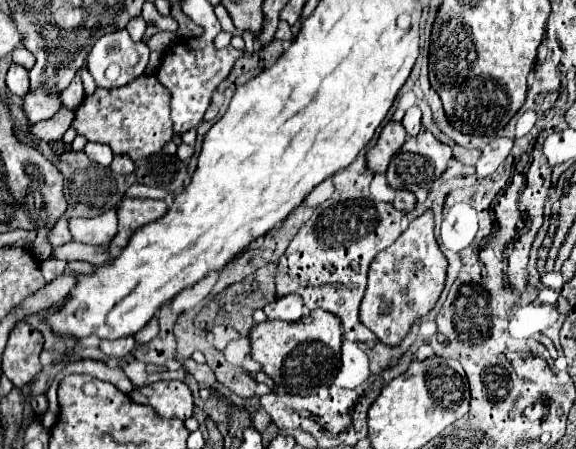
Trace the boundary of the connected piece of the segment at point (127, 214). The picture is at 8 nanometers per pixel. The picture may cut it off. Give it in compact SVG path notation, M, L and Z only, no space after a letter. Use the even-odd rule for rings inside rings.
M124 197L120 201L120 205L118 205L118 235L114 237L110 249L112 251L124 249L124 245L130 239L130 235L138 227L160 219L166 211L168 211L168 205L162 199L132 199L132 197Z

